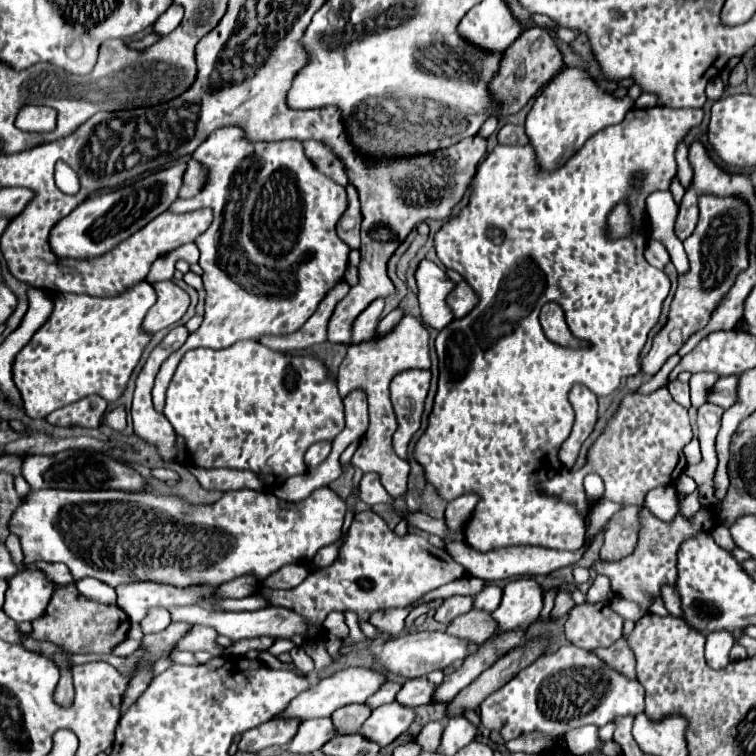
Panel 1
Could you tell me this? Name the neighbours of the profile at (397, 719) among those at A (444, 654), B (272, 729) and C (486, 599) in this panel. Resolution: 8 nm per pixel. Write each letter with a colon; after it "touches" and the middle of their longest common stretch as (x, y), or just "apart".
A: apart
B: apart
C: apart

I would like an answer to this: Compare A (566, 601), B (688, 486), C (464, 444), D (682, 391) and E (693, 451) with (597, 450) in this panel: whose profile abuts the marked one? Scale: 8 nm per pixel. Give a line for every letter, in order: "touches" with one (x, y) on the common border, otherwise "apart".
A: apart
B: touches (676, 476)
C: touches (558, 496)
D: touches (675, 399)
E: touches (683, 448)

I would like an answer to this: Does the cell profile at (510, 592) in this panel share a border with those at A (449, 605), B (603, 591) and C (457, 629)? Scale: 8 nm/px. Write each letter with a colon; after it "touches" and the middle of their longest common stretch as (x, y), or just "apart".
A: apart
B: apart
C: touches (495, 621)

